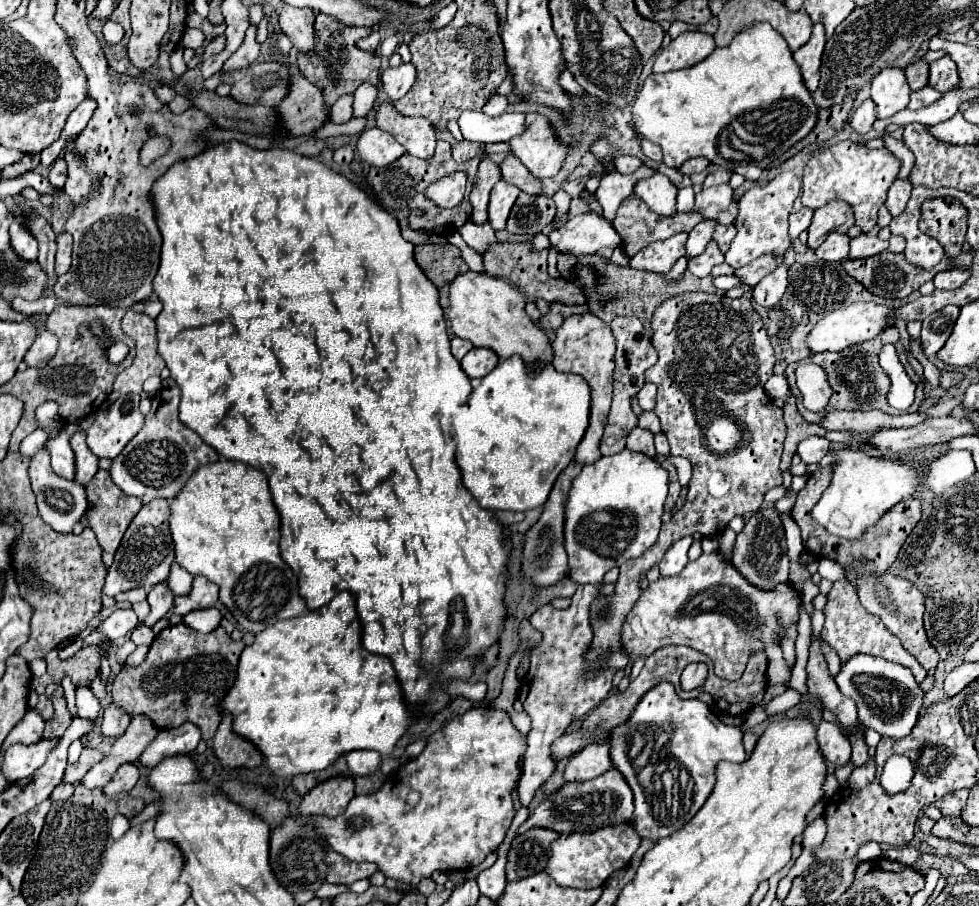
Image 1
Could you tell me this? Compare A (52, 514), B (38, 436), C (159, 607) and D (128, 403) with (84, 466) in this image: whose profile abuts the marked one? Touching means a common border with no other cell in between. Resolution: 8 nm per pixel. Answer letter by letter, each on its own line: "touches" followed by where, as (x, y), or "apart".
A: touches (78, 485)
B: apart
C: apart
D: touches (89, 447)

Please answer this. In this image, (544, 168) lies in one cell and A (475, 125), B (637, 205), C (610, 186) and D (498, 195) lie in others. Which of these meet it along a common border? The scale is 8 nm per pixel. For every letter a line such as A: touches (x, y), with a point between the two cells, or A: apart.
A: touches (523, 131)
B: apart
C: apart
D: apart

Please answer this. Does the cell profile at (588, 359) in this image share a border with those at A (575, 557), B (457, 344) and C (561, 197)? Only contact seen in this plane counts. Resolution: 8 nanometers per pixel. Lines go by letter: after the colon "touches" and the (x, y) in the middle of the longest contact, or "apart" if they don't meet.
A: touches (593, 461)
B: apart
C: apart

